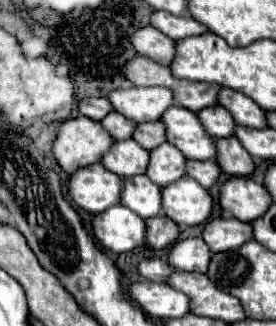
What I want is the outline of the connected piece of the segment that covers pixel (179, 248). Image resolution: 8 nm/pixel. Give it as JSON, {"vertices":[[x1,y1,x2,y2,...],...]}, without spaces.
{"vertices":[[200,237,180,239,168,251,168,263,176,271,206,273,210,257,212,257,212,253]]}

